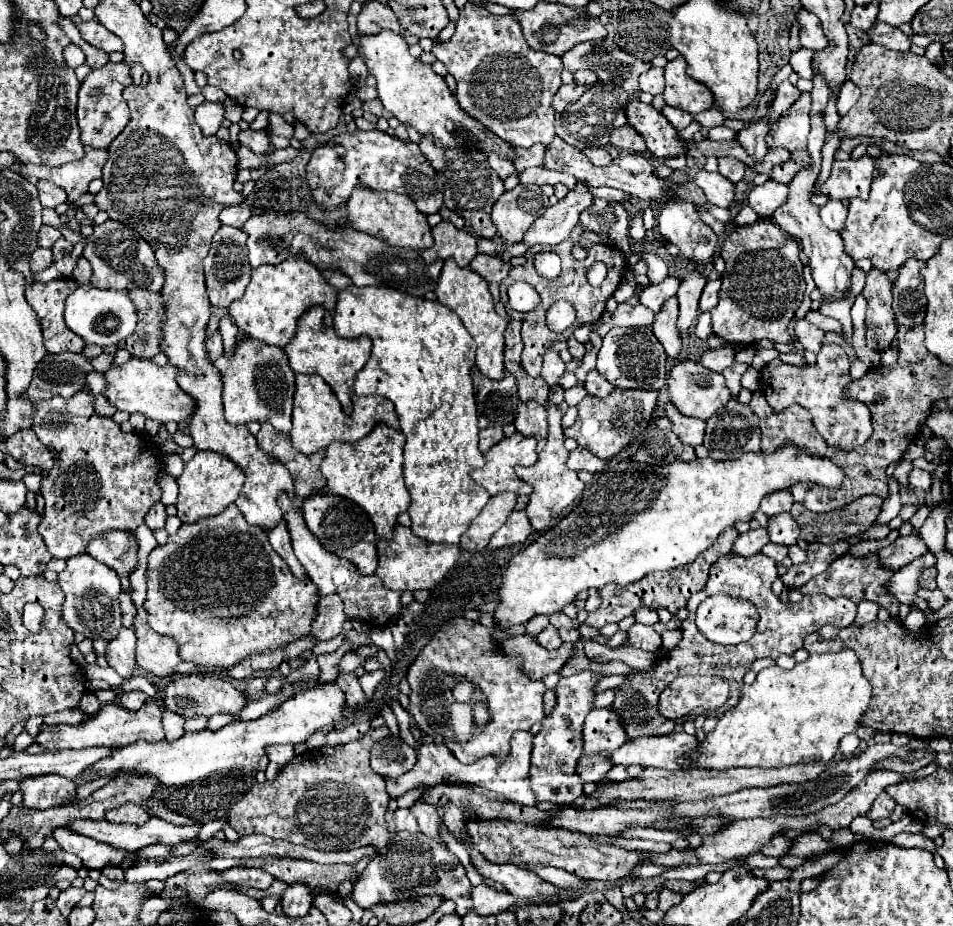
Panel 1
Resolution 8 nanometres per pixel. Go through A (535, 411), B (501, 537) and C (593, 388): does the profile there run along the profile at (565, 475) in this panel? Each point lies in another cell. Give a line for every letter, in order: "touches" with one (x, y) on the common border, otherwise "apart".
A: touches (546, 422)
B: touches (529, 521)
C: apart

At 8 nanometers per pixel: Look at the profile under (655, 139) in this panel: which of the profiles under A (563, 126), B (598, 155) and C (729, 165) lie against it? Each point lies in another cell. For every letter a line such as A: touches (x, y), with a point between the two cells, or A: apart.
A: touches (625, 109)
B: apart
C: apart

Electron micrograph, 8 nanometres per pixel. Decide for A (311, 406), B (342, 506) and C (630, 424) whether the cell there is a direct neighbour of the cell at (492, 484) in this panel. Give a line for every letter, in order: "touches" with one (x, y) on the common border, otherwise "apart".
A: apart
B: apart
C: apart

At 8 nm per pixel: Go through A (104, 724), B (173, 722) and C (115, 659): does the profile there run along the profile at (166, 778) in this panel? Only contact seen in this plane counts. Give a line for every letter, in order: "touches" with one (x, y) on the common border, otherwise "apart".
A: touches (138, 740)
B: touches (174, 739)
C: apart

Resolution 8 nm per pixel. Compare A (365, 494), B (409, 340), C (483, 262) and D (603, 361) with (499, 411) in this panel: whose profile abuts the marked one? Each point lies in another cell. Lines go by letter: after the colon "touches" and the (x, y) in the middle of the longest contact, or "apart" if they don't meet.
A: apart
B: touches (474, 395)
C: apart
D: apart

